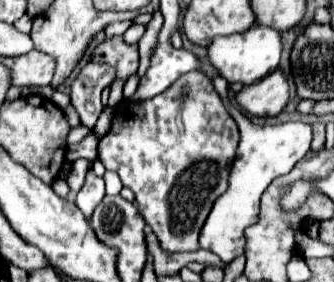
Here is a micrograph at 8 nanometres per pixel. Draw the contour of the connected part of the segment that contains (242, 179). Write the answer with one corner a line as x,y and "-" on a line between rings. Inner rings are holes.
215,76
213,78
213,84
215,84
215,90
219,92
219,96
221,96
227,112
231,114
231,118
239,126
241,142
239,142
239,148
237,148
237,158
235,158
233,168
231,168
229,188
213,204
213,210
207,216
205,226
203,226
203,232
199,236
199,244
201,244
201,248
211,250
225,264
229,264
233,258
237,258
237,256
243,254
243,246
245,246
243,232
245,232
247,226
251,226
251,224
257,222
261,194
267,190
267,186
277,176
289,174
295,168
295,164
309,152
311,126
305,124
305,122
283,122
283,124
257,126
241,110
233,108
231,100
229,100
227,80
223,80
221,76

